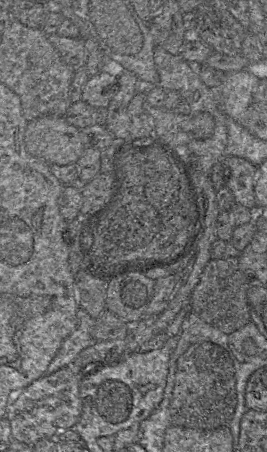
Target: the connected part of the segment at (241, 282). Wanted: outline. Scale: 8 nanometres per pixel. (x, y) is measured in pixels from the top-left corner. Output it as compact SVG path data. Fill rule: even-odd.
M238 258L211 259L204 267L189 298L190 311L205 323L230 334L251 321L247 289L248 281L239 269Z

